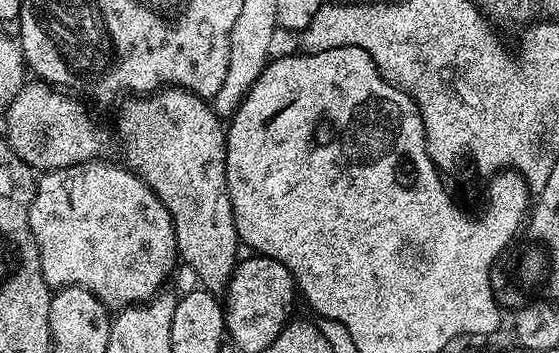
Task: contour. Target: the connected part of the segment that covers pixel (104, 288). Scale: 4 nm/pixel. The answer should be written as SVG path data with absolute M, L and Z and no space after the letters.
M91 159L83 161L81 165L69 165L63 169L51 169L43 172L37 178L36 192L30 204L30 226L40 251L42 274L51 290L64 289L68 285L83 285L88 291L92 291L92 295L96 295L96 299L100 299L100 303L104 303L107 309L117 311L119 309L127 309L129 305L140 305L143 301L149 301L155 293L165 286L162 284L169 279L170 272L174 269L174 264L177 266L180 258L174 220L168 211L168 207L164 207L164 203L138 178L137 173L123 167L121 164L118 164L119 166L109 165L108 162L102 160Z

